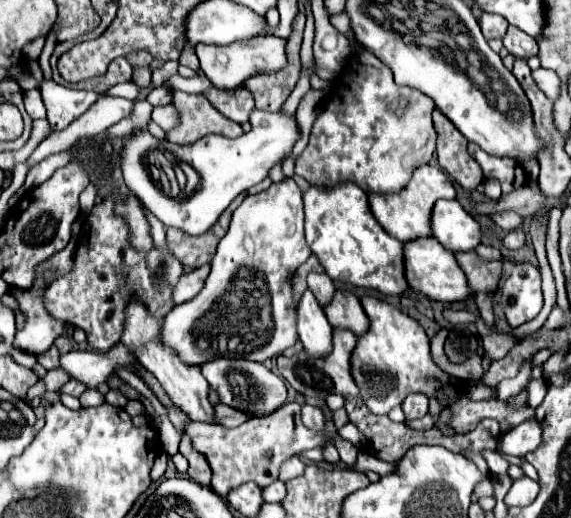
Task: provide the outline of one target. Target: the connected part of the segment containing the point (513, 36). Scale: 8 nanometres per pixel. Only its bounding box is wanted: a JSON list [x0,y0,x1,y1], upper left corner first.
[504,27,538,59]

